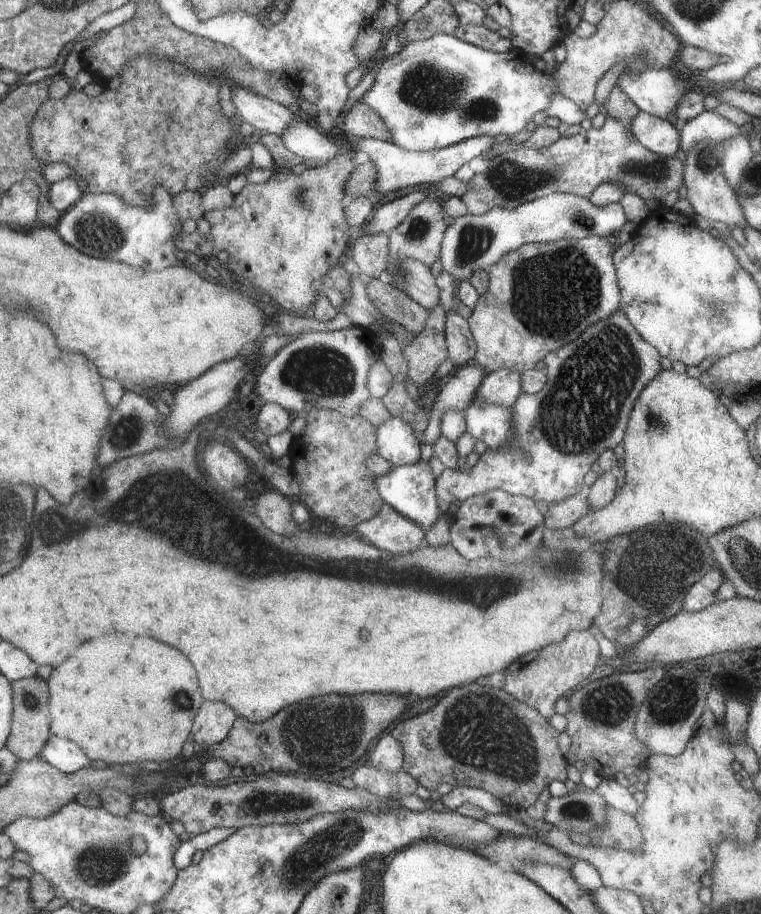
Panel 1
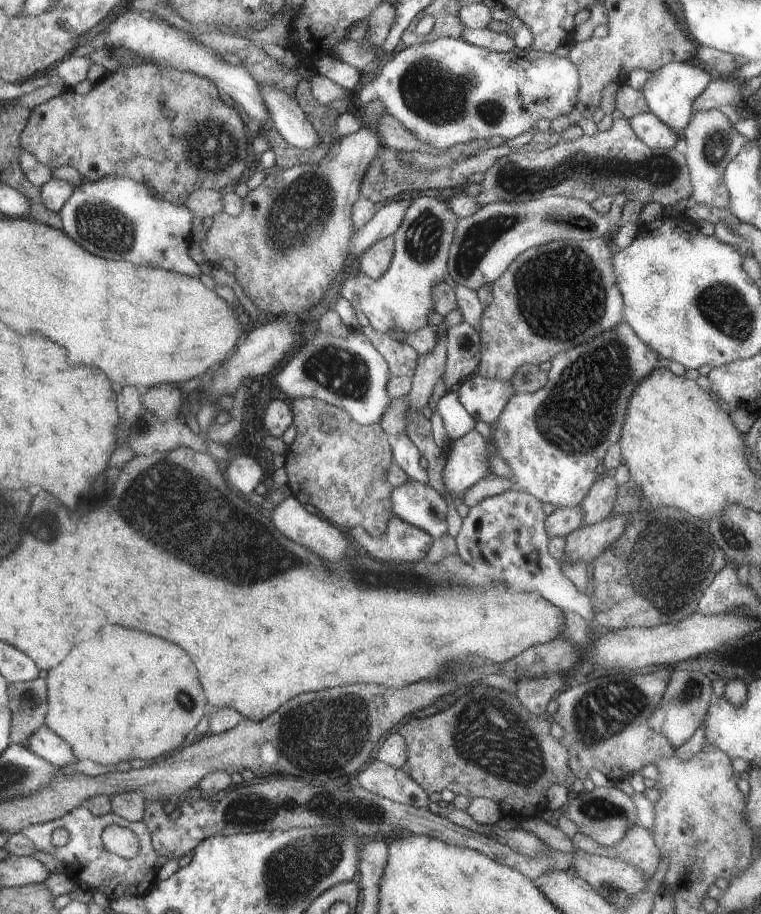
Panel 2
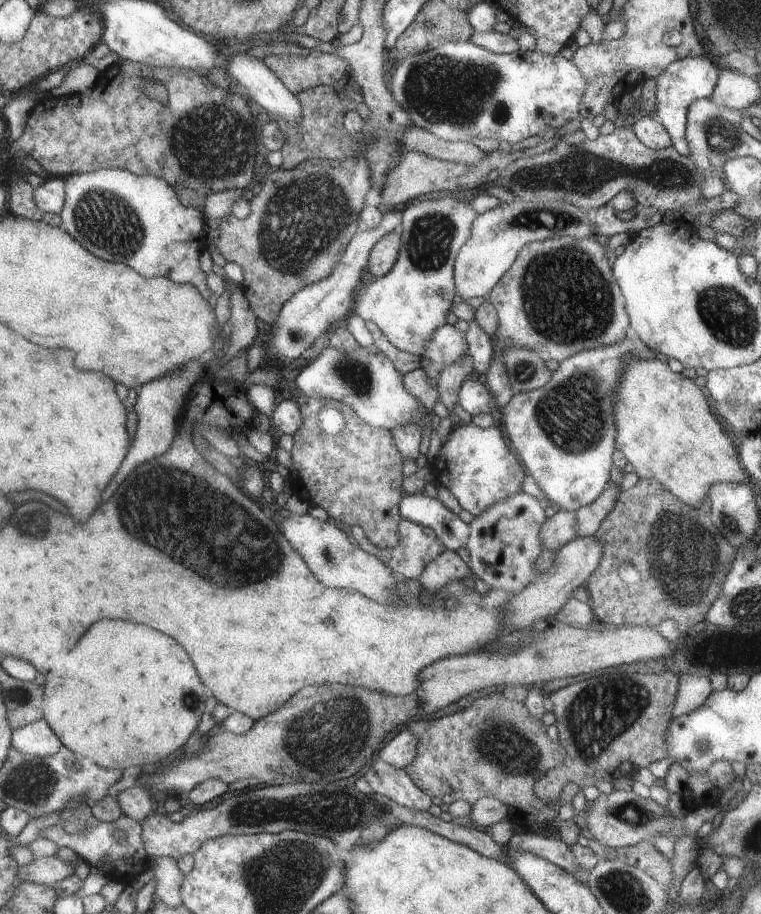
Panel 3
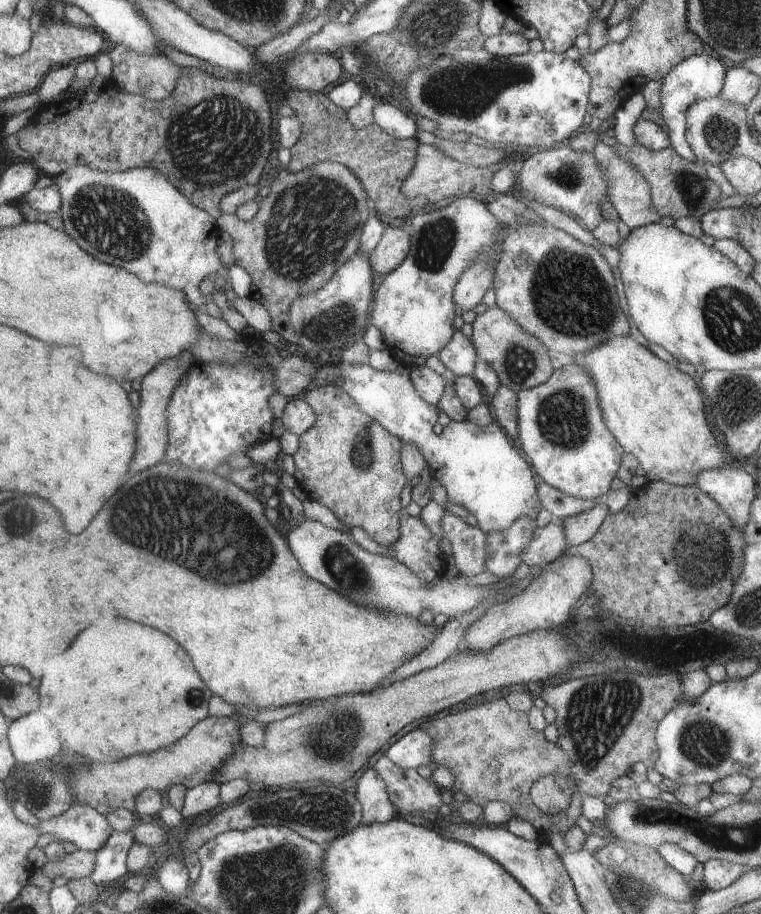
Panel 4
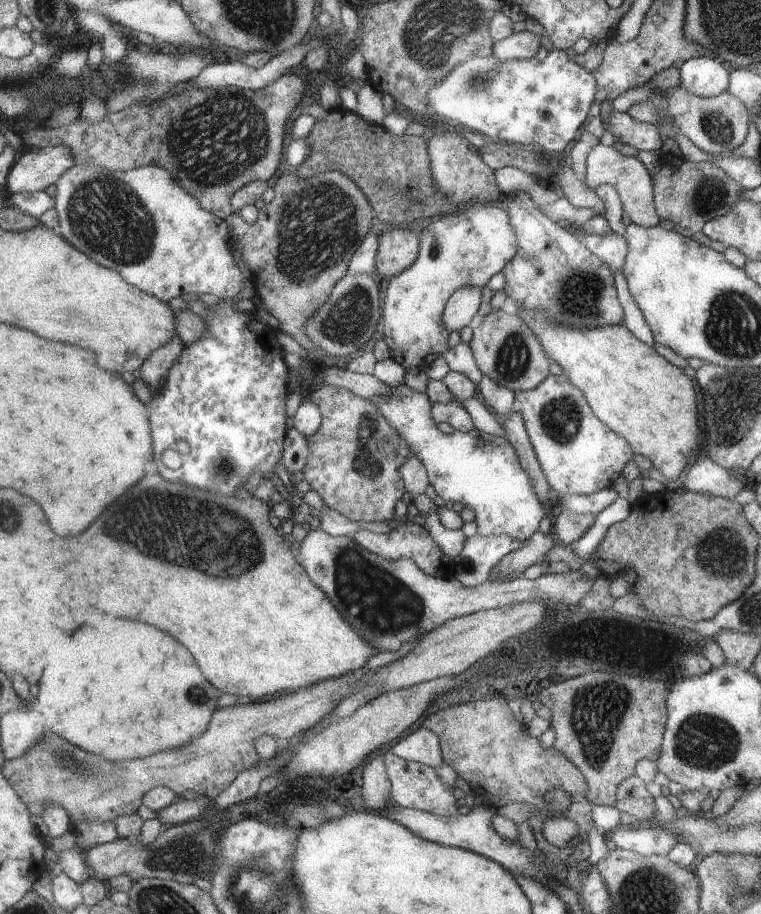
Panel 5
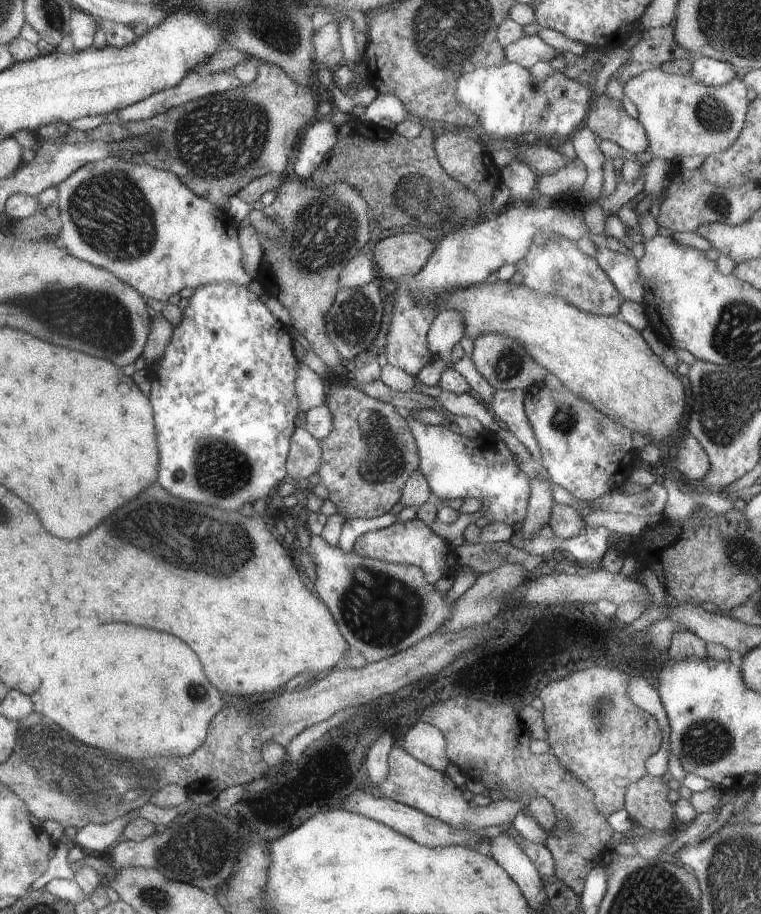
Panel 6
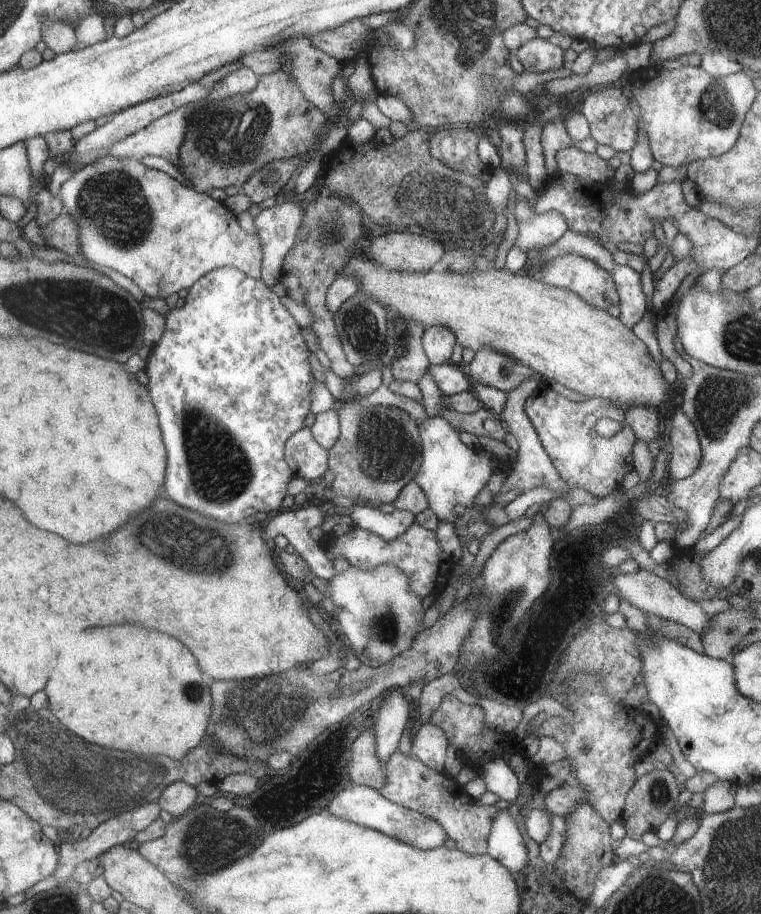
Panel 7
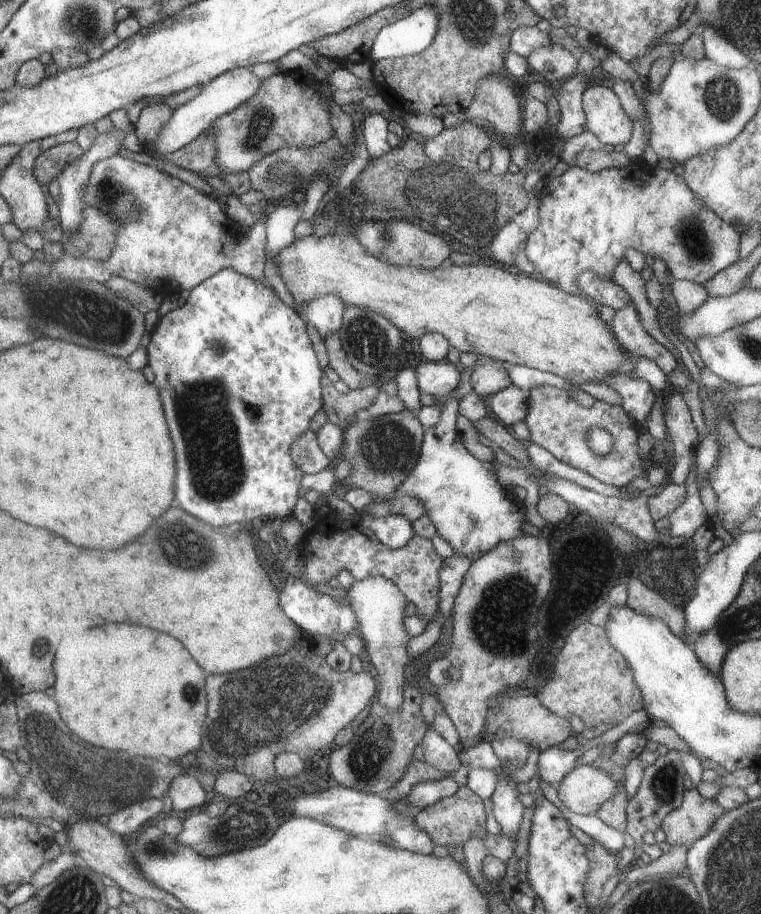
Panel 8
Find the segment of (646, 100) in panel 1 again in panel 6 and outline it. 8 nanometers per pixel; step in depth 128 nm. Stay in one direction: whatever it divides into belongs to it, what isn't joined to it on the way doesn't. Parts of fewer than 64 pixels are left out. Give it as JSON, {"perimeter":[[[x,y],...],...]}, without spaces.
{"perimeter":[[[694,57],[691,62],[691,76],[708,87],[718,87],[732,83],[737,71],[732,64],[709,57]]]}

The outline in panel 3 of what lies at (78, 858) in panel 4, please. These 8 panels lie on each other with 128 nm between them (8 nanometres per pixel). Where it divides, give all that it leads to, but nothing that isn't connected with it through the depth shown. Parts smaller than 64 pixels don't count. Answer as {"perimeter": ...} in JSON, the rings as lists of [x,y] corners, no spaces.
{"perimeter":[[[59,856],[40,857],[30,864],[20,867],[22,881],[48,885],[54,888],[57,882],[75,875],[76,864],[63,860]]]}

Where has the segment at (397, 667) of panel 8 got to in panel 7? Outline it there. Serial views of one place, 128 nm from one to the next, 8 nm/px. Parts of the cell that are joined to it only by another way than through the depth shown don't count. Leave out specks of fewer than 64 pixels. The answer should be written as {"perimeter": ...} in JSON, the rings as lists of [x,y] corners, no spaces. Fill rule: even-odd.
{"perimeter":[[[392,564],[376,566],[374,570],[358,570],[350,565],[346,571],[338,572],[329,582],[330,598],[336,606],[333,619],[348,649],[360,660],[361,664],[379,667],[389,663],[396,655],[408,650],[422,630],[424,630],[424,608],[422,600],[410,592],[410,578]],[[392,688],[384,697],[374,727],[376,756],[382,764],[385,764],[390,755],[399,748],[398,742],[408,724],[410,705],[406,704],[405,692],[400,688]]]}

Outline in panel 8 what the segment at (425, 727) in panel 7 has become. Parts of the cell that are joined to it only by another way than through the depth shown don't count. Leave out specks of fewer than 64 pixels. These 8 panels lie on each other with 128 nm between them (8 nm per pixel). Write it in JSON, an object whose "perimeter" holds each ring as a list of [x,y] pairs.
{"perimeter":[[[434,729],[428,730],[426,736],[422,738],[422,744],[424,760],[434,766],[441,772],[446,772],[450,775],[460,768],[461,762],[458,759],[458,750],[449,744],[440,733]]]}

